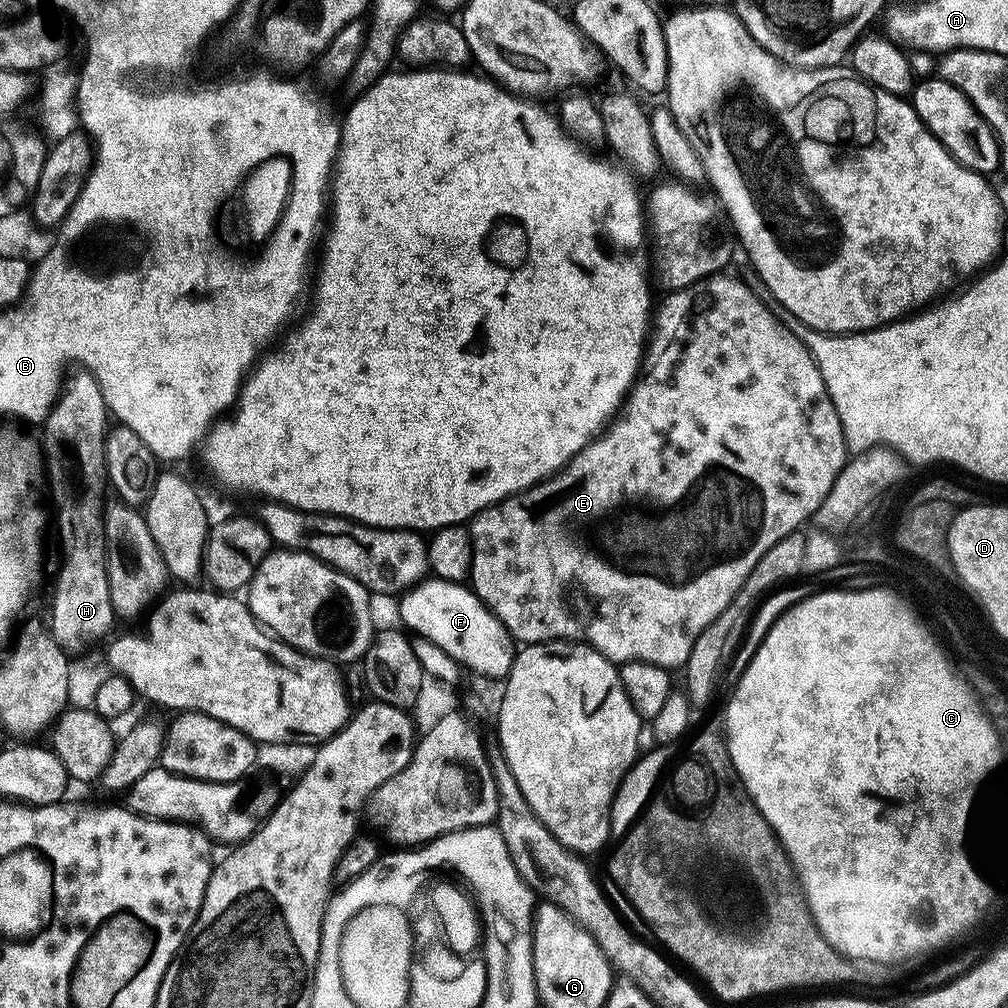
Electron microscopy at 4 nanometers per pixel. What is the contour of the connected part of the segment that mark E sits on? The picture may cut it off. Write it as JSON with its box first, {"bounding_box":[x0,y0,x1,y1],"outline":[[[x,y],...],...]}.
{"bounding_box":[470,274,850,670],"outline":[[[713,274],[713,275],[711,275],[711,276],[709,276],[709,277],[708,277],[708,279],[707,279],[707,280],[700,280],[700,281],[698,281],[698,283],[696,283],[696,284],[692,284],[692,285],[691,285],[691,286],[689,286],[689,288],[681,288],[681,289],[680,289],[680,291],[679,291],[679,292],[669,292],[669,293],[667,293],[667,295],[665,295],[665,296],[664,296],[664,297],[663,297],[663,298],[664,298],[664,299],[665,299],[665,300],[664,300],[664,301],[662,301],[662,302],[661,302],[661,304],[660,304],[660,309],[658,309],[658,310],[657,310],[657,312],[656,312],[656,309],[655,309],[655,312],[654,312],[654,323],[653,323],[653,324],[652,324],[652,325],[651,325],[651,328],[650,328],[650,339],[649,339],[649,340],[648,340],[648,341],[647,341],[647,344],[646,344],[646,355],[645,355],[645,356],[644,356],[644,357],[643,357],[643,360],[642,360],[642,364],[643,364],[643,367],[644,367],[644,369],[645,369],[645,368],[646,368],[646,367],[648,367],[648,369],[646,369],[646,370],[645,370],[645,372],[644,372],[644,369],[643,369],[643,372],[642,372],[642,375],[641,375],[641,376],[640,376],[640,377],[639,377],[639,379],[637,379],[637,380],[636,380],[636,381],[635,381],[635,383],[633,383],[633,384],[632,384],[632,385],[631,385],[631,388],[630,388],[630,391],[629,391],[629,392],[628,392],[628,393],[627,393],[627,396],[626,396],[626,399],[625,399],[625,400],[624,400],[624,401],[623,401],[623,404],[622,404],[622,407],[621,407],[621,408],[620,408],[620,409],[619,409],[619,412],[618,412],[618,415],[617,415],[617,416],[616,416],[616,417],[615,417],[615,419],[613,419],[613,420],[612,420],[612,421],[611,421],[611,423],[609,423],[609,424],[608,424],[608,425],[607,425],[607,427],[605,427],[605,428],[604,428],[604,429],[603,429],[603,431],[601,431],[601,432],[600,432],[600,433],[599,433],[599,435],[597,435],[597,436],[596,436],[596,437],[595,437],[595,438],[593,438],[593,439],[591,439],[591,440],[589,440],[589,441],[588,441],[588,444],[587,444],[587,446],[586,446],[586,447],[584,447],[584,449],[583,449],[583,450],[581,450],[581,452],[580,452],[580,453],[579,453],[579,454],[577,454],[577,455],[576,455],[576,457],[575,457],[575,458],[574,458],[574,459],[572,459],[572,460],[570,460],[570,461],[568,461],[568,463],[567,463],[567,465],[566,465],[566,466],[565,466],[565,467],[563,467],[563,468],[561,468],[561,469],[560,469],[560,471],[559,471],[559,472],[557,472],[557,473],[555,473],[555,474],[553,474],[553,475],[551,475],[551,476],[549,476],[549,477],[547,477],[547,478],[545,478],[545,479],[543,479],[543,480],[541,480],[541,481],[540,481],[540,483],[539,483],[539,484],[533,484],[533,485],[532,485],[532,487],[530,487],[530,488],[525,488],[525,489],[524,489],[524,491],[523,491],[523,492],[517,492],[517,493],[516,493],[516,495],[515,495],[515,496],[508,496],[508,497],[506,497],[506,498],[505,498],[505,500],[502,500],[502,501],[499,501],[499,502],[497,502],[497,503],[494,503],[494,504],[490,504],[490,505],[488,505],[488,507],[487,507],[487,508],[483,508],[483,510],[482,510],[482,511],[480,511],[480,512],[477,512],[477,513],[476,513],[476,515],[475,515],[475,516],[473,516],[473,517],[472,517],[472,519],[471,519],[471,521],[470,521],[470,531],[471,531],[471,534],[472,534],[472,574],[471,574],[471,577],[470,577],[470,587],[471,587],[471,589],[472,589],[472,591],[473,591],[473,592],[475,592],[475,593],[476,593],[476,597],[477,597],[477,598],[478,598],[478,599],[479,599],[479,600],[481,600],[481,602],[482,602],[482,603],[484,603],[484,605],[486,605],[486,607],[488,607],[488,609],[489,609],[489,610],[490,610],[490,611],[491,611],[491,612],[492,612],[492,613],[494,613],[494,615],[496,615],[496,616],[497,616],[497,618],[498,618],[498,619],[500,619],[500,620],[501,620],[501,621],[502,621],[502,623],[503,623],[503,624],[505,624],[505,626],[507,626],[507,627],[508,627],[508,633],[509,633],[509,634],[510,634],[510,635],[511,635],[511,636],[512,636],[512,637],[513,637],[513,638],[515,638],[515,639],[516,639],[516,640],[517,640],[517,641],[520,641],[520,640],[522,640],[522,641],[520,641],[520,642],[523,642],[523,643],[524,643],[524,644],[525,644],[525,645],[529,645],[529,644],[540,644],[540,643],[542,643],[542,642],[544,642],[544,641],[559,641],[559,640],[560,640],[560,639],[561,639],[561,636],[562,636],[562,634],[560,634],[560,620],[561,620],[561,624],[562,624],[562,609],[561,609],[561,606],[560,606],[560,599],[559,599],[559,598],[558,598],[558,594],[557,594],[557,590],[558,590],[558,584],[559,584],[559,583],[561,583],[561,582],[563,582],[563,581],[564,581],[564,580],[573,580],[573,579],[574,579],[574,578],[575,578],[575,579],[576,579],[576,580],[580,580],[580,581],[585,581],[585,582],[587,582],[587,583],[588,583],[588,585],[591,585],[591,589],[592,589],[592,592],[593,592],[593,593],[595,593],[595,594],[596,594],[596,595],[597,595],[597,596],[598,596],[598,601],[599,601],[599,603],[600,603],[600,608],[602,608],[602,610],[604,610],[604,612],[608,612],[608,614],[614,614],[614,616],[616,616],[616,622],[608,622],[608,620],[602,620],[602,622],[599,622],[599,623],[597,623],[597,624],[594,624],[594,632],[592,632],[592,634],[591,634],[591,637],[592,637],[592,638],[593,638],[593,642],[592,642],[592,644],[598,644],[598,645],[599,645],[599,652],[600,652],[600,653],[601,653],[601,654],[602,654],[602,655],[604,655],[604,656],[605,656],[605,658],[606,658],[606,659],[607,659],[607,660],[610,660],[610,661],[613,661],[613,662],[615,662],[615,663],[616,663],[616,664],[617,664],[617,665],[622,665],[622,664],[625,664],[625,663],[626,663],[626,662],[630,662],[630,661],[631,661],[631,660],[641,660],[641,661],[642,661],[642,662],[650,662],[650,663],[651,663],[651,664],[657,664],[657,665],[658,665],[658,666],[662,666],[662,667],[663,667],[663,668],[667,668],[667,669],[669,669],[669,670],[680,670],[680,669],[683,669],[683,666],[684,666],[684,663],[685,663],[685,662],[687,662],[687,660],[688,660],[688,659],[689,659],[689,658],[690,658],[690,650],[694,650],[694,642],[698,642],[698,634],[702,634],[702,630],[706,630],[706,626],[710,626],[710,622],[714,622],[714,618],[718,618],[718,614],[722,614],[722,610],[726,610],[726,606],[730,606],[730,602],[731,602],[731,601],[732,601],[732,599],[733,599],[733,598],[734,598],[734,594],[738,594],[738,590],[739,590],[739,589],[740,589],[740,587],[741,587],[741,586],[742,586],[742,582],[746,582],[746,578],[747,578],[747,577],[748,577],[748,575],[749,575],[749,574],[750,574],[750,570],[754,570],[754,566],[755,566],[755,565],[756,565],[756,563],[757,563],[757,562],[758,562],[758,558],[762,558],[762,554],[766,554],[766,550],[770,550],[770,546],[774,546],[774,542],[778,542],[778,541],[779,541],[779,540],[781,540],[781,539],[782,539],[782,538],[786,538],[786,534],[790,534],[790,533],[791,533],[791,532],[794,532],[794,531],[797,531],[797,529],[799,529],[799,528],[800,528],[800,527],[801,527],[801,526],[804,526],[804,525],[800,525],[800,524],[804,524],[804,523],[806,523],[806,522],[807,522],[807,520],[809,520],[809,521],[811,521],[811,520],[812,520],[812,519],[813,519],[813,517],[815,517],[815,514],[816,514],[816,511],[817,511],[817,510],[818,510],[818,506],[822,506],[822,502],[823,502],[823,501],[824,501],[824,499],[825,499],[825,498],[826,498],[826,494],[830,494],[830,486],[834,486],[834,478],[838,478],[838,474],[839,474],[839,473],[840,473],[840,471],[842,471],[842,469],[843,469],[843,468],[844,468],[844,465],[845,465],[845,464],[847,464],[847,463],[848,463],[848,461],[849,461],[849,459],[850,459],[850,453],[849,453],[849,450],[848,450],[848,443],[846,443],[846,442],[845,442],[845,441],[844,441],[844,431],[843,431],[843,430],[842,430],[842,422],[841,422],[841,421],[840,421],[840,419],[839,419],[839,418],[838,418],[838,410],[834,410],[834,402],[833,402],[833,401],[832,401],[832,399],[831,399],[831,398],[830,398],[830,394],[829,394],[829,393],[828,393],[828,391],[827,391],[827,390],[826,390],[826,386],[825,386],[825,385],[824,385],[824,379],[823,379],[823,378],[822,378],[822,374],[821,374],[821,373],[820,373],[820,371],[819,371],[819,370],[818,370],[818,366],[817,366],[817,365],[816,365],[816,360],[815,360],[815,359],[814,359],[814,358],[813,358],[813,356],[812,356],[812,351],[810,351],[810,349],[808,349],[808,347],[806,347],[806,345],[804,345],[804,343],[802,343],[802,341],[800,341],[800,340],[799,340],[799,339],[798,339],[798,337],[797,337],[797,336],[795,336],[795,335],[794,335],[794,334],[793,334],[793,332],[791,332],[791,331],[790,331],[790,329],[789,329],[789,328],[788,328],[788,325],[787,325],[787,323],[784,323],[784,322],[781,322],[781,321],[780,321],[780,324],[779,324],[779,322],[778,322],[778,321],[776,321],[776,316],[775,316],[775,314],[774,314],[774,313],[772,313],[772,312],[771,312],[771,310],[770,310],[770,309],[768,309],[768,308],[767,308],[767,306],[766,306],[766,305],[764,305],[764,304],[763,304],[763,302],[762,302],[762,301],[760,301],[760,300],[759,300],[759,298],[758,298],[758,297],[756,297],[756,296],[755,296],[755,294],[754,294],[754,293],[752,293],[752,292],[751,292],[751,290],[750,290],[750,289],[748,289],[748,288],[747,288],[747,286],[746,286],[746,285],[744,285],[744,284],[743,284],[743,282],[742,282],[742,281],[740,281],[740,280],[735,280],[735,278],[734,278],[734,277],[732,277],[732,276],[724,276],[724,275],[725,275],[725,274]]]}

